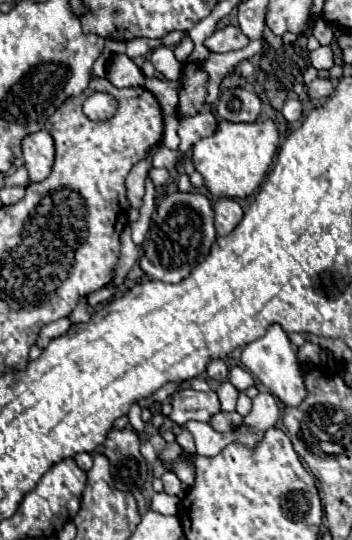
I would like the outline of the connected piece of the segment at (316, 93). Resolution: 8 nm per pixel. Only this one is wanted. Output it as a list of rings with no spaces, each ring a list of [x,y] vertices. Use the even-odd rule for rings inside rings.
[[[317,77],[315,81],[311,81],[307,85],[307,93],[309,93],[311,99],[325,99],[325,97],[329,97],[333,93],[333,83],[329,79]]]

